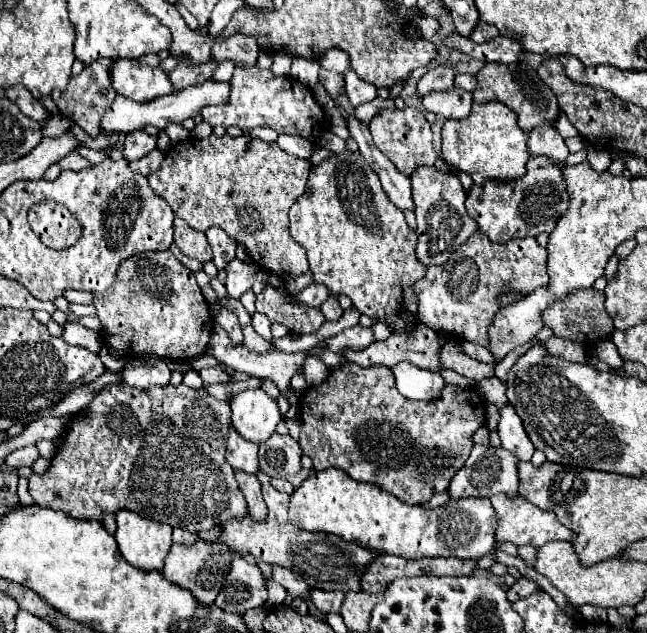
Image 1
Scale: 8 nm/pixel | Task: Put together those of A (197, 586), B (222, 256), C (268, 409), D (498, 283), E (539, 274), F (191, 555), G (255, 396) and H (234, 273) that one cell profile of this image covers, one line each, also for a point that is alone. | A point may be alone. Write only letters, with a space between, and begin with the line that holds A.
A F
B
C G
D E
H

